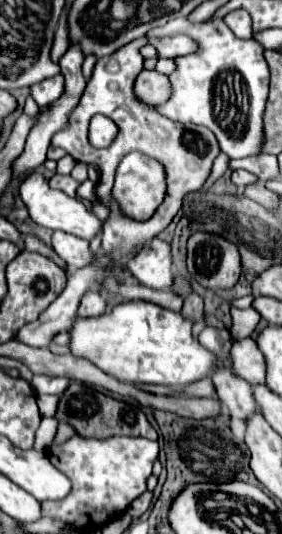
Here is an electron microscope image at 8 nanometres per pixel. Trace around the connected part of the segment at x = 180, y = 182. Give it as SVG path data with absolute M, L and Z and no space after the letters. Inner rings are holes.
M177 34L177 36L153 38L153 40L139 38L139 40L133 40L133 42L125 44L125 46L121 46L113 54L99 58L97 64L95 64L93 76L87 82L87 88L85 88L79 104L69 114L67 128L59 130L51 138L51 146L63 148L69 156L75 158L75 162L87 162L87 164L95 162L99 166L101 178L97 182L97 198L109 208L109 218L103 222L103 244L101 244L101 248L105 252L109 252L109 254L117 254L121 260L125 260L135 248L147 244L163 228L167 228L167 224L173 220L173 216L179 210L179 202L181 202L183 194L187 190L199 190L207 182L207 178L211 174L211 166L213 166L215 158L219 156L219 152L221 152L219 142L217 142L215 134L209 128L199 126L199 124L173 122L173 120L165 118L163 114L159 114L155 106L145 104L139 98L135 98L133 84L135 84L135 78L139 76L144 68L144 58L139 54L139 48L145 46L145 44L153 44L161 56L171 56L171 58L179 58L179 56L197 52L197 42L189 40L189 36L185 36L185 34ZM95 112L111 116L111 120L119 128L115 140L107 148L93 148L89 138L87 138L89 120L91 120L91 116ZM133 150L139 150L141 154L161 162L163 168L165 168L165 176L167 176L165 200L155 210L155 214L145 222L135 222L133 218L127 218L125 214L121 214L117 202L111 198L115 170L117 170L121 158L125 154L133 152Z

